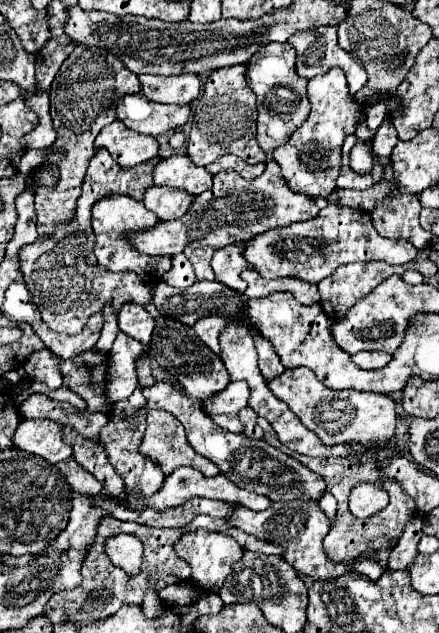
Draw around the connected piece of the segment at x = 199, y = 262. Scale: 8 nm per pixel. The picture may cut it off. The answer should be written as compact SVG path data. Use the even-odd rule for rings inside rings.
M205 246L205 248L185 248L185 256L193 264L197 280L215 280L215 274L213 274L211 264L209 264L211 256L213 256L213 248L209 248L209 246Z

